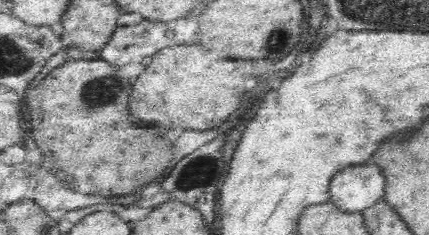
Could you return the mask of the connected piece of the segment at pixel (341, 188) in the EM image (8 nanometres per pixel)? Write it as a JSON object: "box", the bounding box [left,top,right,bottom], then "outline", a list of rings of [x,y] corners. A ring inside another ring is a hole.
{"box":[328,164,384,213],"outline":[[[368,164],[348,166],[348,168],[343,168],[334,175],[328,192],[330,195],[329,202],[338,207],[342,212],[362,213],[369,206],[383,198],[384,176],[382,176],[378,166],[368,166]]]}

